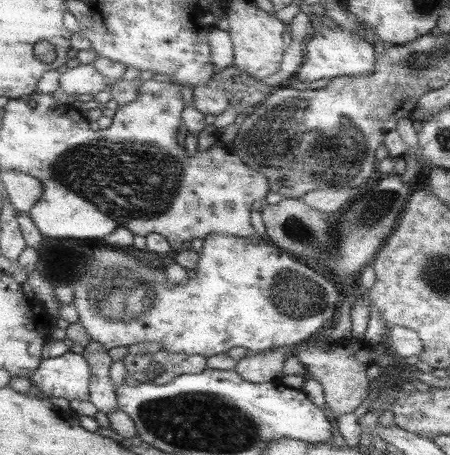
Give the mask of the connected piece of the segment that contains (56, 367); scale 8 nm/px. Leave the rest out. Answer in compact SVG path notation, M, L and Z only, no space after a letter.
M68 350L59 357L43 359L30 376L31 383L47 397L89 400L91 371L81 353Z

